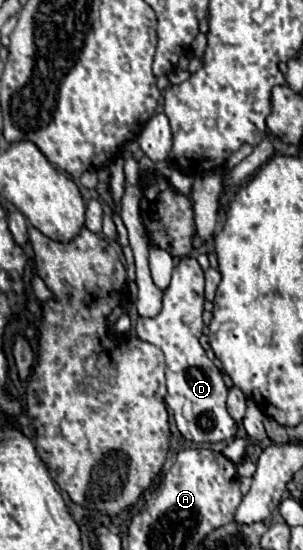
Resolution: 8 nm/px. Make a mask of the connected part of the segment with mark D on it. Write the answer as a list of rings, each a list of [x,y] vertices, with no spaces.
[[[194,256],[182,258],[174,268],[172,282],[164,290],[164,306],[154,318],[140,318],[136,324],[136,336],[158,346],[166,356],[166,404],[172,408],[178,430],[186,440],[196,444],[222,442],[236,434],[238,424],[226,410],[228,390],[216,364],[206,356],[200,346],[202,336],[202,312],[204,312],[204,272]]]

